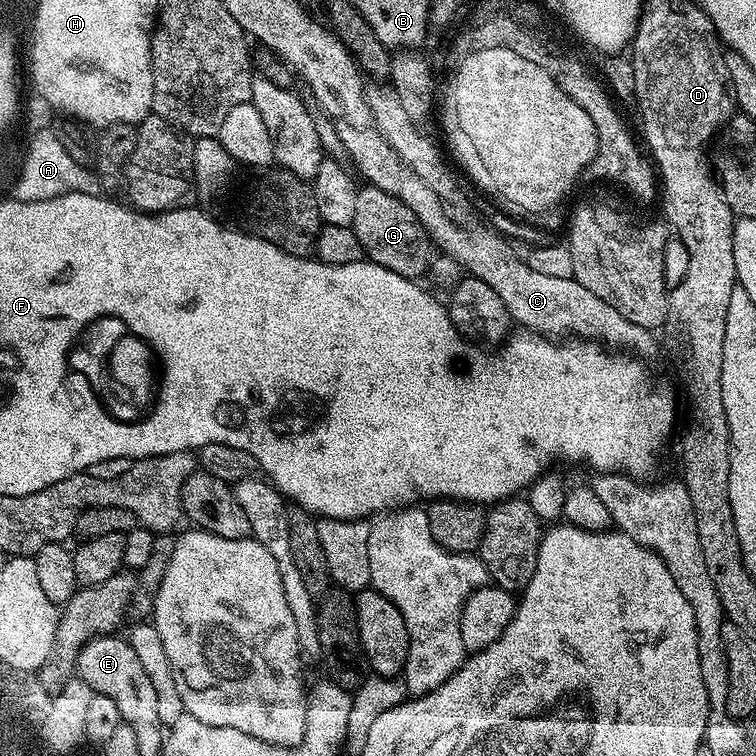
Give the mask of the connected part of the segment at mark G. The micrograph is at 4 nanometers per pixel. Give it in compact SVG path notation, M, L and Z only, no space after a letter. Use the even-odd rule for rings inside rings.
M369 183L357 187L354 222L350 226L358 234L358 242L362 242L365 257L373 264L394 270L394 274L402 274L408 280L416 280L429 271L434 248L428 232L418 222L414 210L394 198L394 194L386 194L386 190L378 190L378 186Z

